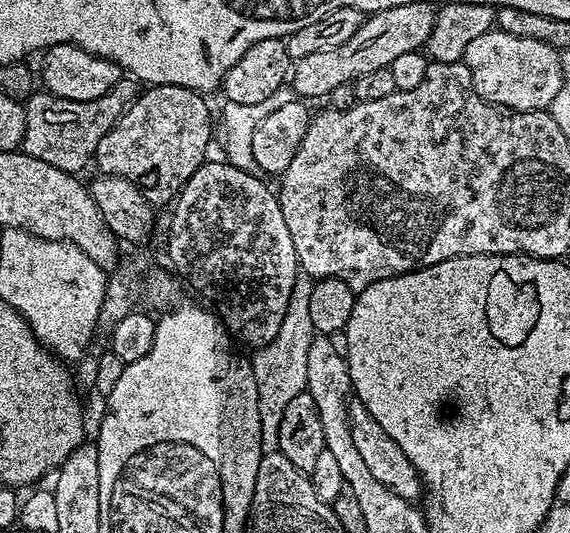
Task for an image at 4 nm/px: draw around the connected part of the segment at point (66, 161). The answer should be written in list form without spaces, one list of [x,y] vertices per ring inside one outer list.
[[[122,78],[118,84],[111,86],[111,90],[107,90],[107,94],[103,94],[103,98],[91,98],[91,102],[75,102],[53,96],[44,90],[34,91],[23,104],[25,129],[20,151],[26,152],[31,158],[39,158],[39,162],[47,162],[47,166],[55,166],[64,172],[80,173],[80,168],[96,157],[99,142],[103,142],[103,134],[107,134],[107,130],[119,122],[138,95],[138,81],[132,78]]]

